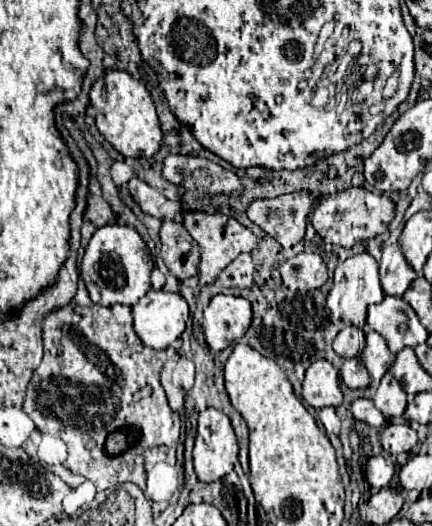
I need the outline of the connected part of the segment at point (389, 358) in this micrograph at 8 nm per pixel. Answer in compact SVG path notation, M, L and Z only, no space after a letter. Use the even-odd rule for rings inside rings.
M367 331L367 343L365 343L365 349L361 353L361 359L373 379L373 383L377 383L385 371L391 367L391 363L395 361L395 355L389 351L387 347L387 341L375 333L375 331Z

